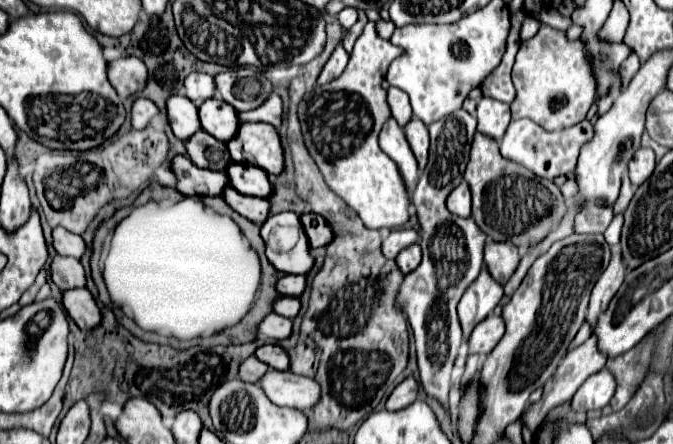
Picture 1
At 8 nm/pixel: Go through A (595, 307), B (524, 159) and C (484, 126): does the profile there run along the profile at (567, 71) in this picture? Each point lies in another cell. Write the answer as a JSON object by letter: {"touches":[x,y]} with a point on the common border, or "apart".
{"A":"apart","B":{"touches":[543,127]},"C":{"touches":[510,112]}}

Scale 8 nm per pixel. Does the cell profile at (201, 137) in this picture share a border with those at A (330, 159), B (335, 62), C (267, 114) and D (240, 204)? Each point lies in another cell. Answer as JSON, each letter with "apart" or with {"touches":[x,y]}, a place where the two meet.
{"A":"apart","B":"apart","C":"apart","D":"apart"}

